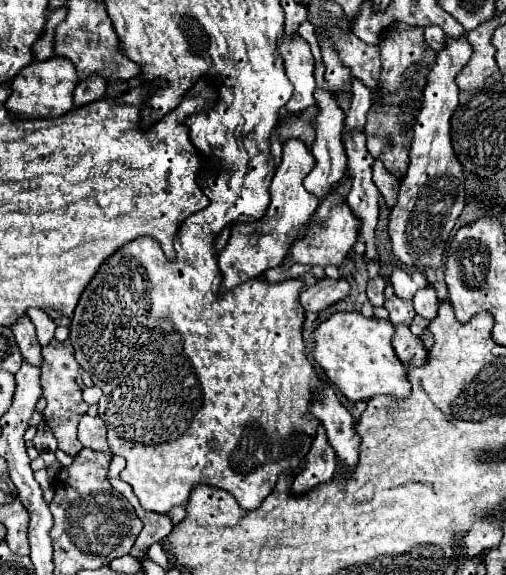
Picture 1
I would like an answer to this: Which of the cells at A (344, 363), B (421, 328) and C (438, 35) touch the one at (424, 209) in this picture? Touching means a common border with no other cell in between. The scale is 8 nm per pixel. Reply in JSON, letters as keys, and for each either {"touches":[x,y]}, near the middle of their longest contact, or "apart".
{"A":"apart","B":"apart","C":{"touches":[444,46]}}

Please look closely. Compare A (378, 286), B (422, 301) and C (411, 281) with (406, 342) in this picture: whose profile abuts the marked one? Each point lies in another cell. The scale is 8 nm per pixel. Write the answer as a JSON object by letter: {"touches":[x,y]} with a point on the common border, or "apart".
{"A":"apart","B":"apart","C":"apart"}

